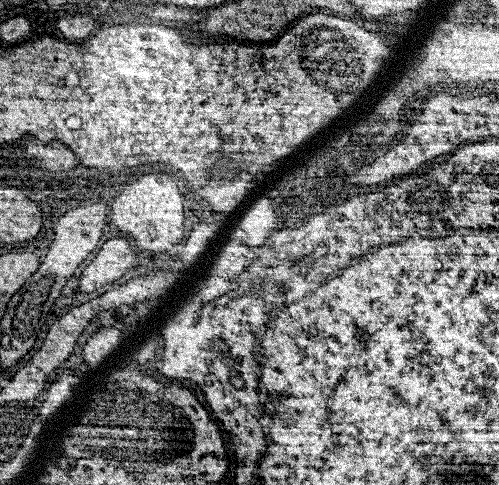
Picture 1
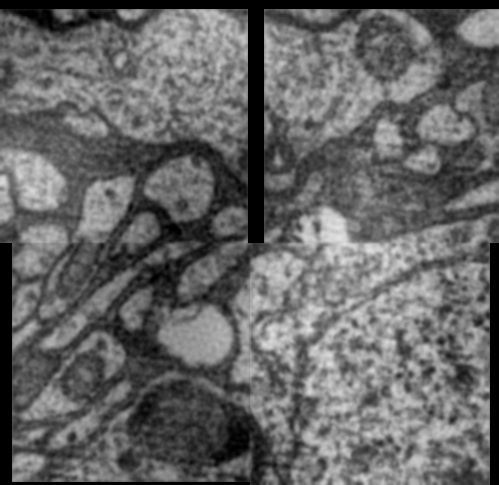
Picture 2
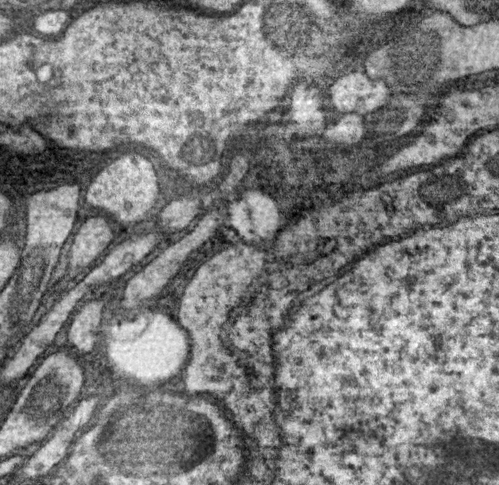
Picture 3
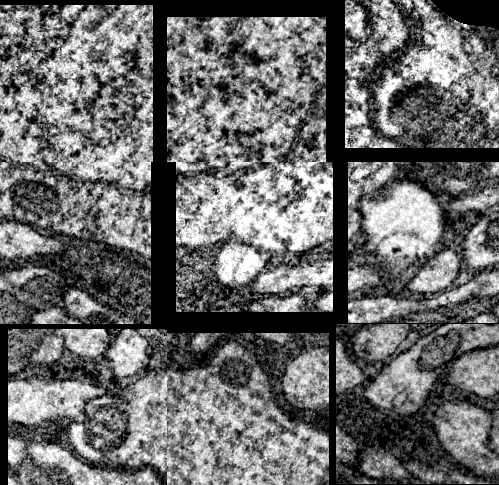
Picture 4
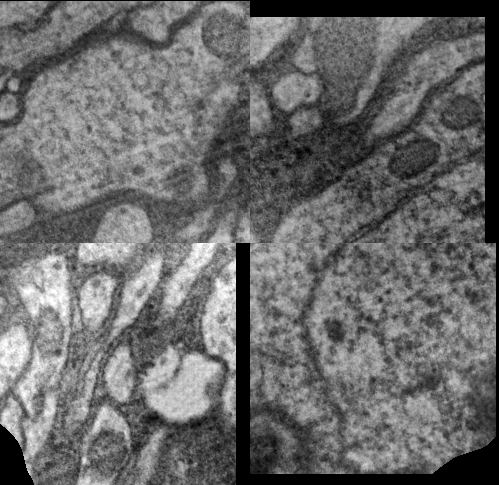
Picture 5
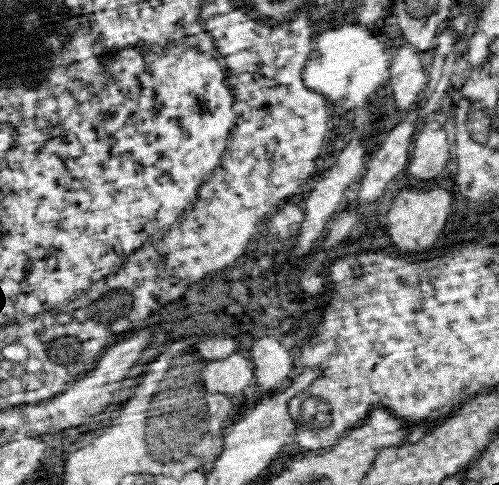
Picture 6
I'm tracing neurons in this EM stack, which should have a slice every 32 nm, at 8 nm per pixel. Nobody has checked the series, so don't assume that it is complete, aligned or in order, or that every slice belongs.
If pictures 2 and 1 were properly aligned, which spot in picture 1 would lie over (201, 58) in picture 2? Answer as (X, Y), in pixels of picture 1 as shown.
(160, 79)

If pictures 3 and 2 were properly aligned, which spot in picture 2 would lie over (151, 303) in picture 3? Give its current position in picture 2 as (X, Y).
(205, 291)

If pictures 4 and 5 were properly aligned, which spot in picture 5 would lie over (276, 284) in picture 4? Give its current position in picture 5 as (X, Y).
(201, 243)

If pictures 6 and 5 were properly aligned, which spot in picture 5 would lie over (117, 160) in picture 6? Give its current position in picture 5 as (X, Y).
(419, 275)

